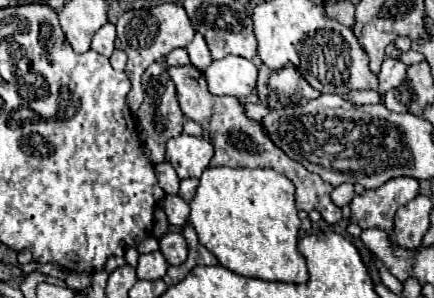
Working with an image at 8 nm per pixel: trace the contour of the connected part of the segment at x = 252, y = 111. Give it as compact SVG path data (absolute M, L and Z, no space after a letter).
M247 104L245 110L247 110L247 116L255 118L255 120L263 120L269 114L269 108L263 104Z

